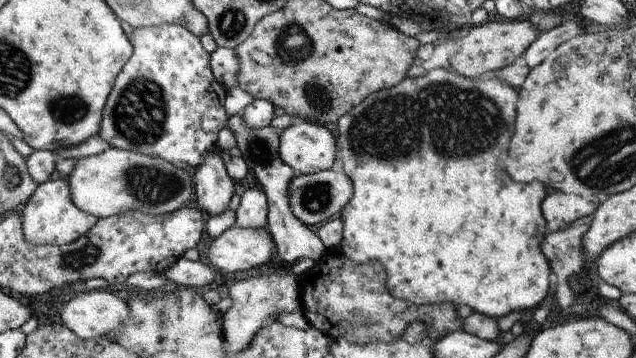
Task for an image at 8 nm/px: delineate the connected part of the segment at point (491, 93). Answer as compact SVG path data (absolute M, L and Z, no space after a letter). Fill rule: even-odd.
M441 67L441 68L436 68L436 69L433 69L433 70L428 70L428 71L427 71L427 73L426 73L426 74L425 74L425 75L423 75L423 76L419 76L419 77L415 77L415 78L414 78L414 77L413 77L413 78L412 78L412 77L407 77L407 76L406 76L406 77L405 77L405 78L404 78L404 79L403 79L403 80L402 80L402 81L401 81L401 82L400 82L400 83L399 83L399 84L397 84L397 86L394 86L394 87L391 87L391 88L388 88L388 89L383 89L383 90L380 90L380 91L377 91L377 92L374 92L374 93L373 93L373 94L370 94L370 95L369 95L369 96L367 96L367 98L365 98L365 100L364 100L364 101L363 101L363 102L360 102L360 103L359 103L359 104L358 104L358 105L357 105L357 106L354 106L354 107L353 107L353 108L352 108L352 109L351 109L351 110L350 110L350 111L349 111L349 112L347 112L347 114L344 114L344 115L343 115L343 116L342 116L342 117L341 117L341 118L340 118L340 119L339 119L339 120L338 120L338 121L337 121L337 122L336 122L336 123L337 123L337 134L336 134L336 141L337 141L337 154L336 154L336 156L337 156L337 157L339 157L339 158L341 158L341 162L343 162L343 168L344 168L344 173L345 173L345 174L346 174L346 175L347 175L347 176L348 176L348 177L349 177L349 178L350 178L350 182L351 182L351 184L352 184L352 185L353 185L353 188L354 188L354 191L353 191L353 196L352 196L352 197L351 197L351 198L350 198L350 201L349 201L349 202L348 202L348 203L347 203L347 204L346 204L346 205L345 205L345 206L344 206L344 207L343 207L343 210L342 210L342 211L341 211L341 212L339 212L339 217L340 217L340 218L341 218L341 220L342 220L342 221L343 221L343 224L344 224L344 233L343 233L343 236L344 236L344 237L343 237L343 240L342 240L342 241L341 241L341 242L340 242L340 246L339 246L339 247L340 247L340 250L341 250L341 251L342 251L342 252L343 252L343 253L345 253L345 254L346 254L346 255L347 255L347 256L348 256L348 257L349 257L349 258L350 258L350 259L351 259L351 260L354 260L354 263L359 263L359 264L365 264L365 263L368 263L368 262L369 262L369 261L379 261L379 262L381 262L381 264L382 264L382 266L383 266L383 267L385 267L385 268L386 268L386 271L387 271L387 274L388 274L388 279L387 279L387 282L386 282L386 287L387 287L387 288L388 288L388 289L389 289L389 292L391 292L391 294L392 294L392 295L393 295L393 296L395 296L395 298L398 298L398 299L401 299L401 300L404 300L404 301L405 301L405 300L407 300L407 301L409 301L409 302L411 302L411 303L415 303L415 304L417 304L417 305L423 305L423 304L429 304L429 305L432 305L432 304L437 304L437 303L453 303L453 304L454 304L454 305L455 305L455 306L461 306L461 304L465 304L465 306L470 306L470 307L471 307L471 308L472 308L472 309L473 309L473 310L474 310L474 311L475 311L475 313L481 313L481 314L484 314L484 315L487 315L487 316L490 316L490 317L495 317L495 318L496 318L496 319L497 319L497 320L498 320L498 319L499 319L499 318L500 318L500 317L502 317L502 316L505 316L505 315L506 315L506 314L509 314L509 312L511 312L511 311L513 311L513 310L526 310L526 311L527 311L527 310L535 310L535 307L536 307L536 306L537 306L537 305L538 305L538 304L539 304L539 303L540 303L540 302L541 302L541 301L542 301L542 300L544 300L544 299L545 299L545 296L547 296L547 292L549 292L549 273L550 273L550 269L551 269L551 268L550 268L550 266L549 266L549 261L548 261L548 260L547 260L547 257L546 257L546 256L545 256L545 255L544 255L544 254L543 254L543 251L542 251L542 248L541 248L541 243L542 243L542 240L543 240L543 239L544 239L544 236L545 236L545 235L546 235L546 233L547 233L547 230L546 230L546 220L545 220L545 219L544 219L544 216L543 216L543 215L542 215L542 210L541 210L541 202L543 202L543 200L545 200L545 186L543 186L543 184L541 184L541 182L539 182L539 180L535 180L535 182L529 182L529 184L517 184L517 182L513 182L513 180L511 180L511 178L509 178L509 174L507 174L507 172L505 172L505 160L507 160L507 150L509 150L509 140L511 140L511 138L513 138L513 132L511 132L511 130L513 130L513 124L515 124L515 112L516 112L516 108L517 108L517 101L518 101L518 100L519 100L519 97L520 97L520 94L519 94L519 88L517 88L517 89L516 89L516 88L515 88L515 87L513 87L513 86L511 86L511 84L508 84L508 83L507 83L507 82L506 82L506 81L505 81L505 80L500 80L500 79L499 79L499 78L497 78L497 76L494 76L494 75L492 75L492 76L491 76L491 78L479 78L479 77L477 77L477 79L474 79L474 80L473 80L473 79L472 79L472 78L471 78L471 77L466 77L466 76L463 76L463 75L462 75L462 74L459 74L459 73L458 73L458 72L455 72L455 71L454 71L454 70L453 70L453 69L452 69L452 68L447 68L447 69L445 69L445 68L443 68L443 67ZM445 144L447 144L447 146L449 146L449 144L471 144L471 146L473 146L473 144L475 144L475 146L473 146L473 148L471 148L471 150L461 150L461 154L459 154L459 152L455 152L455 150L449 150L449 148L447 148L447 146L445 146Z

